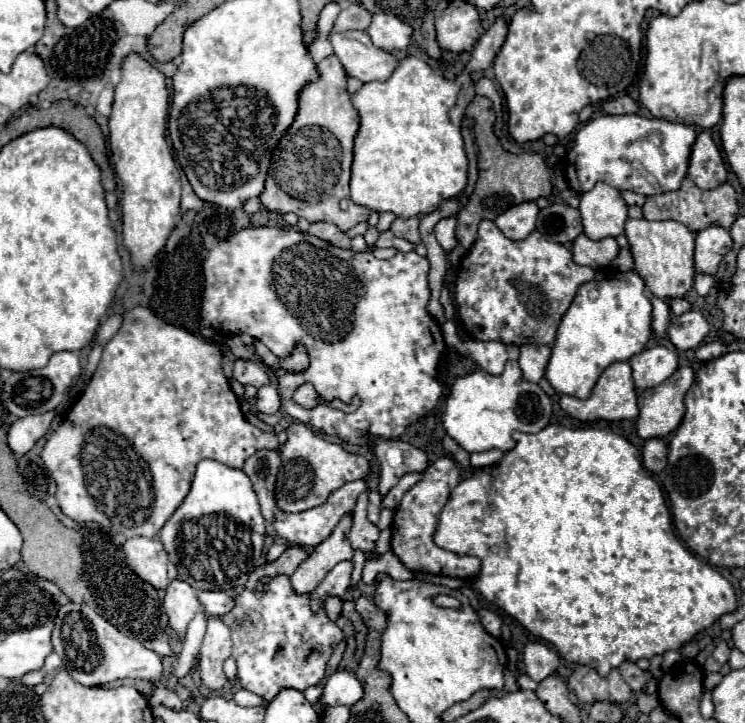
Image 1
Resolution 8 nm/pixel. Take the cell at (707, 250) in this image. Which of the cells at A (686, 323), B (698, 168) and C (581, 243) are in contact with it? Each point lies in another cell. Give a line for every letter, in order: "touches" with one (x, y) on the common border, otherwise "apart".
A: apart
B: apart
C: apart

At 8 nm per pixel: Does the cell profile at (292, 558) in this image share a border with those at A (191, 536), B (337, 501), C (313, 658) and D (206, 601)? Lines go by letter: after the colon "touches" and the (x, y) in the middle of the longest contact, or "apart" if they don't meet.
A: touches (248, 575)
B: touches (299, 546)
C: touches (278, 575)
D: apart

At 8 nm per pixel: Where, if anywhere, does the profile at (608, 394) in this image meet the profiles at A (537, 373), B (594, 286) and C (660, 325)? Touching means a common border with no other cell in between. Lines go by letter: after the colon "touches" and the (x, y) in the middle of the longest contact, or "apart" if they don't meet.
A: apart
B: touches (595, 382)
C: apart

